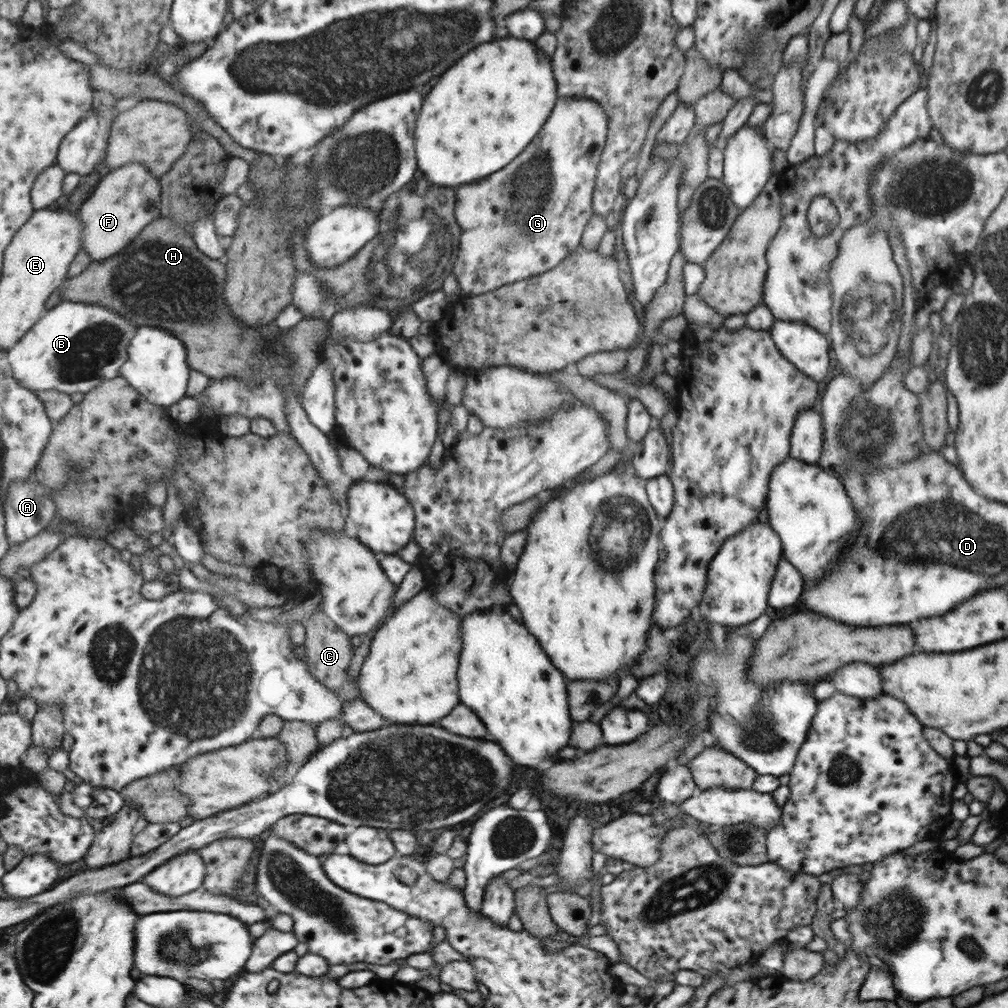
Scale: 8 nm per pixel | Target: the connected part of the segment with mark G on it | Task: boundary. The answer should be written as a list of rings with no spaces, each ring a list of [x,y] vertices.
[[[571,97],[565,98],[565,100],[556,100],[556,102],[557,108],[552,109],[553,116],[549,116],[549,124],[545,124],[545,132],[541,132],[541,136],[537,136],[537,140],[533,140],[533,144],[529,144],[529,148],[525,148],[525,152],[521,152],[521,156],[517,156],[517,160],[513,160],[513,164],[509,164],[509,168],[501,168],[501,172],[493,172],[493,176],[487,176],[485,180],[479,180],[477,184],[465,184],[465,186],[461,185],[455,188],[457,197],[455,214],[460,236],[453,272],[457,275],[462,297],[474,297],[475,295],[495,291],[496,288],[503,287],[506,284],[540,275],[542,272],[555,267],[556,264],[563,262],[569,254],[577,250],[577,247],[581,247],[581,236],[585,232],[585,225],[588,220],[591,220],[591,216],[595,212],[592,205],[593,189],[599,157],[606,141],[608,117],[606,111],[602,109],[597,101]]]

